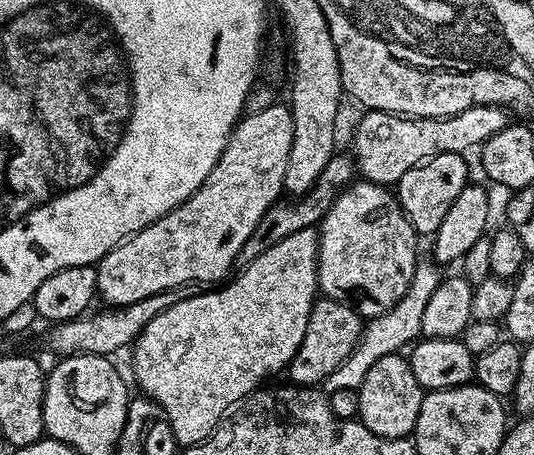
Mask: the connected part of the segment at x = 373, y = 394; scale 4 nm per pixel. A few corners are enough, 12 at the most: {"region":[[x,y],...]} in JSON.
{"region":[[402,354],[365,373],[357,418],[386,439],[414,432],[425,388]]}

